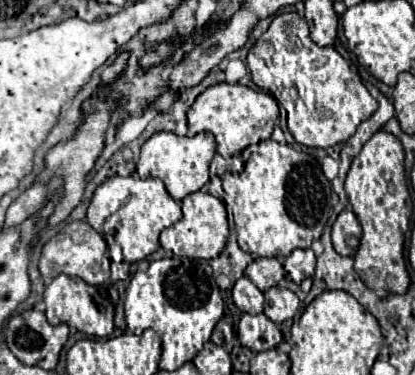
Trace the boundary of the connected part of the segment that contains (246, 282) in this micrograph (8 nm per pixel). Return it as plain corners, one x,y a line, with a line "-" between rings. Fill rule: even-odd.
243,276
233,286
233,302
241,312
261,314
265,298
263,298
263,292
247,276

